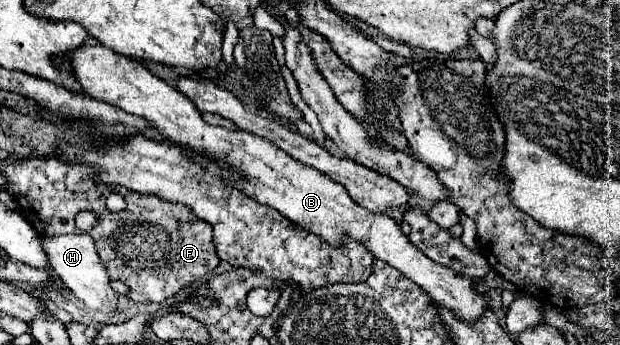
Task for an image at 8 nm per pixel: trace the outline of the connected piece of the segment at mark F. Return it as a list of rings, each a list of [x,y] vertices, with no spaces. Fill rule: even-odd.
[[[120,188],[126,196],[126,210],[120,212],[120,220],[108,220],[100,228],[92,230],[98,256],[108,268],[112,280],[124,280],[132,292],[134,302],[164,302],[178,290],[212,274],[220,258],[214,248],[212,226],[192,216],[182,204],[160,200],[156,194],[138,194]]]

